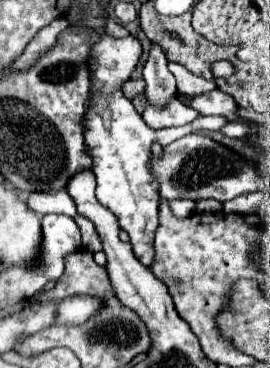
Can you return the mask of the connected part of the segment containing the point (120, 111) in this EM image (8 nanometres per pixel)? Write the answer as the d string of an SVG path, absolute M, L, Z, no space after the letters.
M103 36L93 48L91 48L91 100L89 100L89 110L85 116L85 142L91 150L93 156L93 174L97 178L97 200L115 214L115 218L119 220L119 228L125 230L131 238L131 246L133 252L137 256L137 260L145 266L151 266L153 262L153 238L155 238L155 228L159 226L159 182L155 180L153 172L151 172L151 146L157 142L159 146L167 146L173 140L187 136L191 132L201 132L201 130L219 130L221 126L228 123L228 120L221 116L200 116L197 120L187 124L187 126L179 126L179 128L163 128L163 130L151 130L143 118L137 114L135 106L131 104L131 100L127 100L123 96L123 84L131 78L131 74L135 72L135 68L141 62L141 54L143 54L143 46L135 36L127 36L127 38L109 38Z

